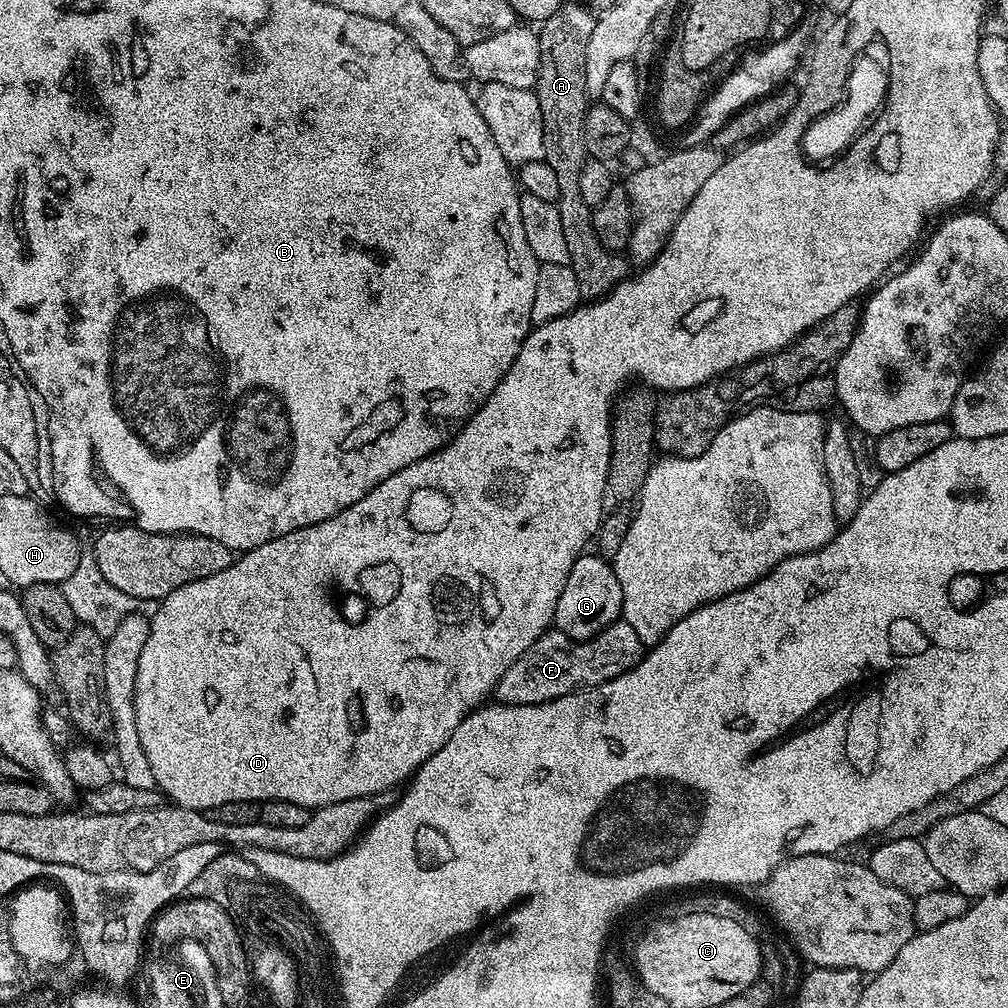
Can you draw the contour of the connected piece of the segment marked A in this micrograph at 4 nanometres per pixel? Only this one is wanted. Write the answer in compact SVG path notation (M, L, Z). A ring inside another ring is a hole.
M566 2L550 18L546 18L539 25L538 35L540 37L540 65L538 66L538 78L534 89L538 98L538 106L542 110L542 134L546 142L544 151L544 163L554 170L558 177L558 198L555 205L558 210L558 218L562 218L562 234L566 234L566 250L570 250L568 263L574 270L574 278L578 278L578 290L585 301L591 302L602 298L614 286L618 286L629 275L629 261L619 252L606 250L602 242L596 237L592 214L594 209L586 206L582 199L581 179L582 166L588 161L588 147L584 141L584 116L590 107L590 97L586 90L586 46L590 46L590 34L594 34L597 17L593 9L583 3L572 4Z

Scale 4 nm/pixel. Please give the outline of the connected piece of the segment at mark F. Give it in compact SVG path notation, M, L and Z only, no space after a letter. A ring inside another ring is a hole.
M623 618L615 620L610 626L603 628L598 634L594 634L589 640L575 640L559 630L549 630L541 634L533 644L502 674L502 678L496 683L495 699L502 704L514 706L530 706L531 704L545 704L551 700L557 700L563 696L569 696L571 692L582 692L585 688L597 688L600 684L610 682L618 678L618 674L626 674L635 664L644 659L646 646L638 638L634 626L630 626Z

